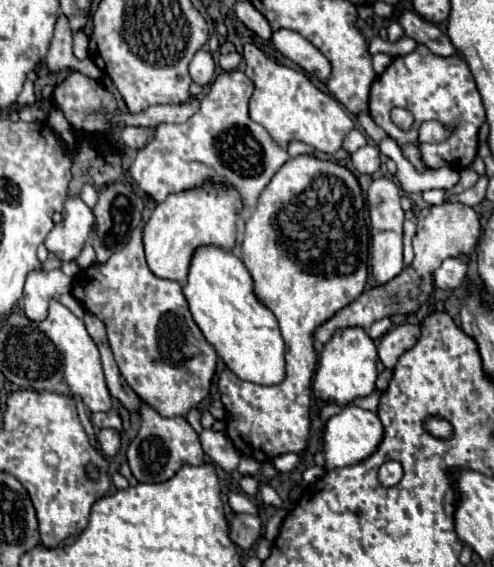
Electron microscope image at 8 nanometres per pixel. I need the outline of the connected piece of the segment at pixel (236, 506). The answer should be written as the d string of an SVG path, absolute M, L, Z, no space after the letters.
M237 491L229 493L229 507L235 513L257 513L257 511L253 511L253 503L243 493L237 493Z

